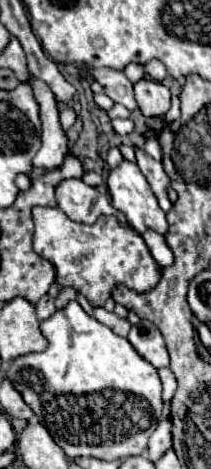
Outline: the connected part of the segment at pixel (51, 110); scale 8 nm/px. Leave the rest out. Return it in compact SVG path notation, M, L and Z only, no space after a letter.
M35 80L33 90L35 90L35 100L39 102L41 118L43 118L43 136L41 136L43 144L33 158L33 166L53 170L63 164L63 156L69 152L67 136L61 130L57 102L55 102L51 90L47 88L47 84Z

